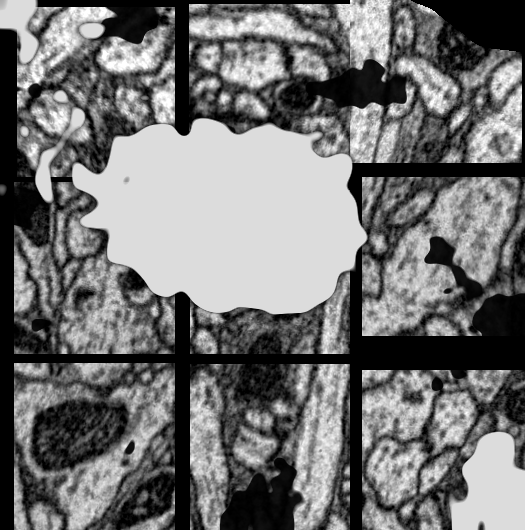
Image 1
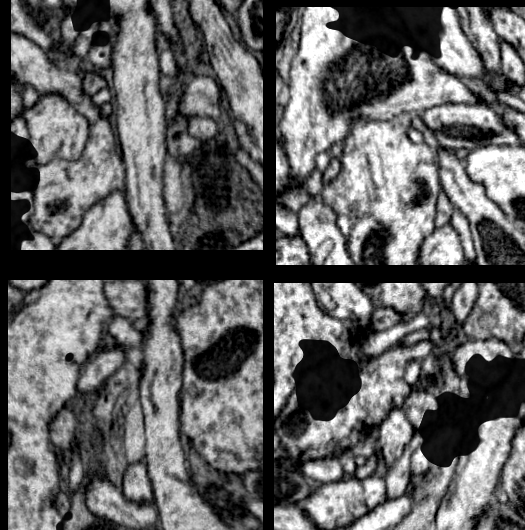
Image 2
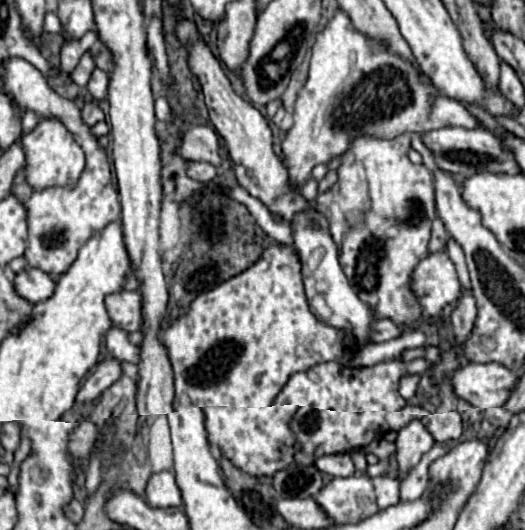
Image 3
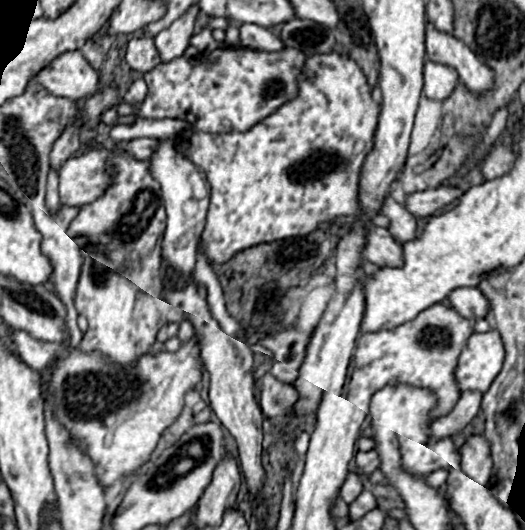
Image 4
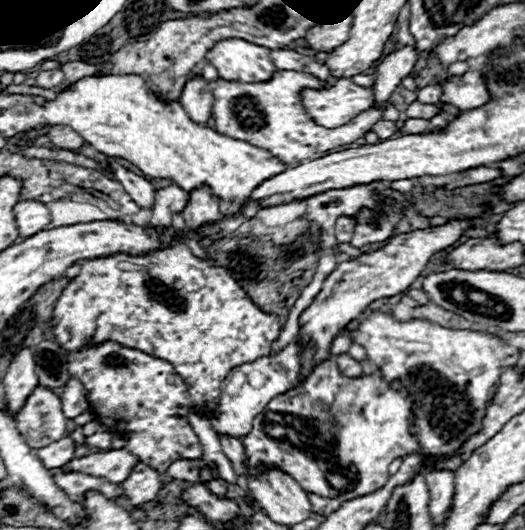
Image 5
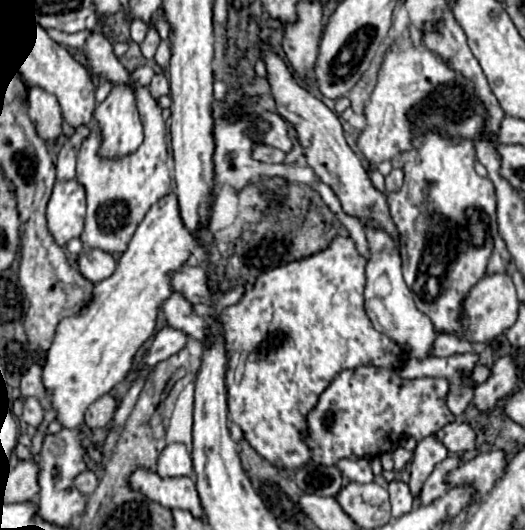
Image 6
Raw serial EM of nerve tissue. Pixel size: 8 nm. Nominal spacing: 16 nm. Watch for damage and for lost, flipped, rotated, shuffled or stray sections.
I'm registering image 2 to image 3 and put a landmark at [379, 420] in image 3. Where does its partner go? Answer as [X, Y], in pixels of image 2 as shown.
[363, 417]

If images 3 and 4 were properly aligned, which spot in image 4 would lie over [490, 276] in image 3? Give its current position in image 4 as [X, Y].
[28, 170]

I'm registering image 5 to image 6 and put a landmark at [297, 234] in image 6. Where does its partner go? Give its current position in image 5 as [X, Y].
[268, 281]

